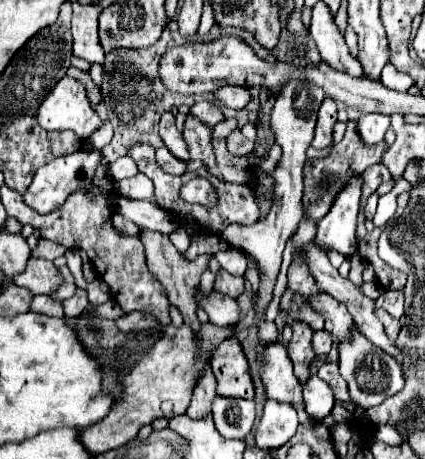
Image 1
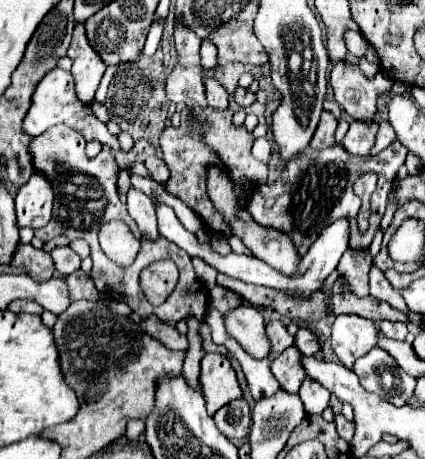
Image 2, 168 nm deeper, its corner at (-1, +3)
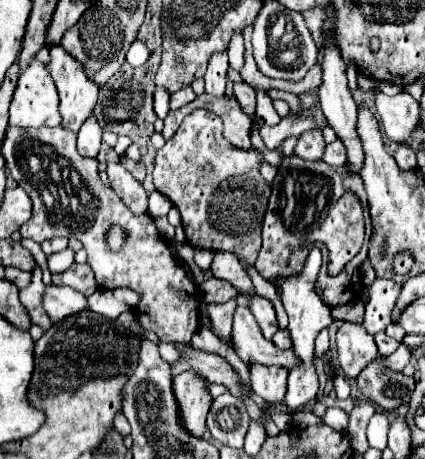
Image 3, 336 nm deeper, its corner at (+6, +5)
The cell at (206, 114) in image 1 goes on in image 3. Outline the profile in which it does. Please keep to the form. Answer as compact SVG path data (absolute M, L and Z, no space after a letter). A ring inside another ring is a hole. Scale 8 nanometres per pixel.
M226 51L212 55L204 81L206 81L206 93L214 97L224 97L224 87L226 87L226 71L228 71L228 55Z

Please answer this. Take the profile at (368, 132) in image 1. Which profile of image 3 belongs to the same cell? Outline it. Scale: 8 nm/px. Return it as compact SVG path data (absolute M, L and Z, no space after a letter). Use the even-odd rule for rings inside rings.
M334 141L330 145L326 145L326 151L324 151L324 157L322 157L324 163L328 163L330 167L342 167L346 165L346 149L342 145L342 141Z

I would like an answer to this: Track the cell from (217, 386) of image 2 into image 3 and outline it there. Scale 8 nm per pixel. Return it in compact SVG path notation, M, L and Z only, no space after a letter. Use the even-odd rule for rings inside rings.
M184 371L172 379L172 391L176 391L176 401L180 401L180 423L184 423L184 429L190 435L202 437L206 415L212 405L206 381L192 371Z

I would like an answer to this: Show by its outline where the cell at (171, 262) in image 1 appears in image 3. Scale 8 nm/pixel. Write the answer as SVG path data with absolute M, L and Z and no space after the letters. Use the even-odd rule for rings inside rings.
M108 161L106 173L110 179L110 187L120 195L120 199L126 203L126 207L130 211L134 211L136 215L146 213L148 195L146 195L142 183L138 183L118 161Z

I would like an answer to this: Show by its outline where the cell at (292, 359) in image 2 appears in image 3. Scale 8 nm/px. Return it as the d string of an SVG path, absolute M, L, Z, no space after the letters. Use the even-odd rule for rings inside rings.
M250 365L252 389L266 403L282 403L284 401L286 379L288 379L288 369L284 369L284 367Z

